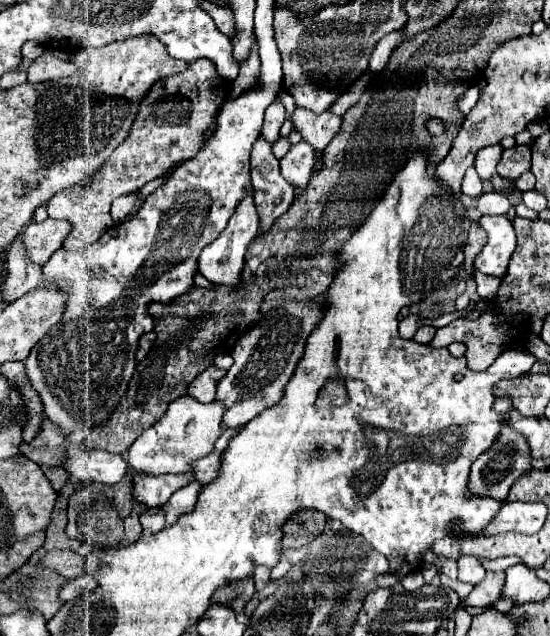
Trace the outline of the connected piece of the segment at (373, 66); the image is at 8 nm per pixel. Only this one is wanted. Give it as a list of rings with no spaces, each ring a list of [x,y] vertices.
[[[403,31],[387,33],[387,37],[383,37],[383,39],[375,45],[375,49],[373,49],[373,53],[371,53],[371,59],[369,59],[369,67],[367,67],[365,73],[369,73],[369,75],[379,75],[379,73],[385,69],[391,51],[393,51],[397,45],[401,45],[403,39],[405,39],[405,37],[403,37]]]

